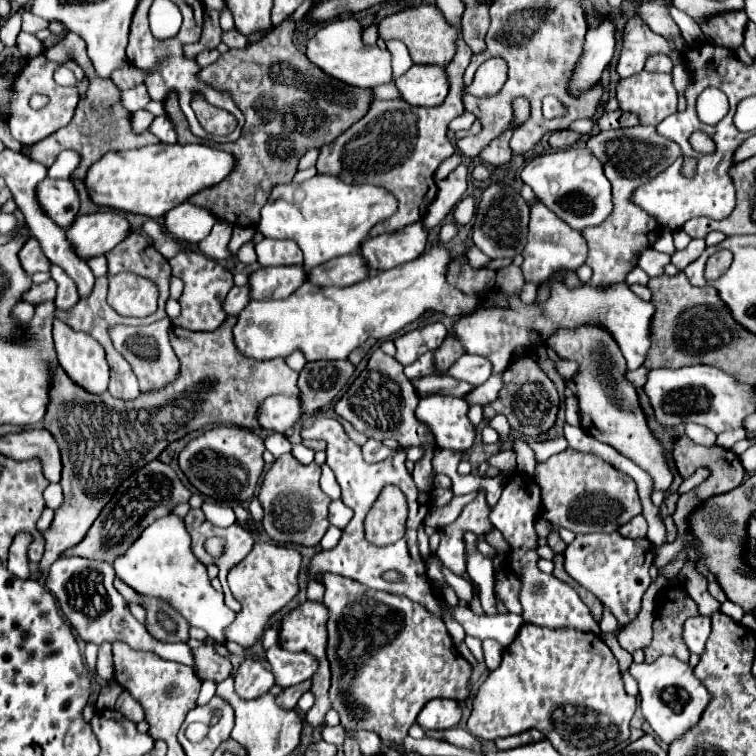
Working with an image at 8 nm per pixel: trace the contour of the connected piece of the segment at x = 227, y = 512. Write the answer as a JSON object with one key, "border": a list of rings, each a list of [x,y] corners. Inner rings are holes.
{"border":[[[211,500],[203,502],[203,512],[205,512],[207,520],[217,524],[217,526],[231,526],[235,522],[235,514],[233,514],[231,508],[219,506],[219,504],[211,502]]]}

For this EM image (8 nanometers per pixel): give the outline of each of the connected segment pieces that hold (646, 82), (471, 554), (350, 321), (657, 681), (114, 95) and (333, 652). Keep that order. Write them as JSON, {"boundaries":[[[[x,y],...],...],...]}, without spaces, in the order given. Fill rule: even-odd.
{"boundaries":[[[[641,70],[619,80],[615,98],[623,112],[631,112],[643,126],[657,126],[675,112],[673,74]]],[[[471,532],[465,534],[465,544],[467,544],[467,572],[481,586],[481,598],[479,600],[483,604],[485,614],[497,616],[501,612],[497,610],[497,600],[493,596],[493,584],[495,584],[493,576],[495,576],[495,570],[493,570],[491,560],[477,550],[477,542],[479,542],[479,538],[475,534]]],[[[435,242],[425,256],[347,288],[321,288],[305,282],[283,300],[251,300],[233,326],[235,348],[253,360],[287,358],[295,350],[303,352],[309,362],[345,360],[367,338],[389,338],[425,310],[439,310],[449,316],[467,314],[477,306],[477,300],[469,300],[461,290],[447,284],[445,272],[449,262],[449,252]]],[[[661,656],[655,662],[637,664],[633,662],[629,668],[631,676],[639,682],[639,696],[641,696],[641,710],[645,720],[651,724],[653,732],[659,736],[663,744],[673,744],[675,740],[683,738],[701,718],[705,708],[711,702],[711,692],[705,688],[701,680],[693,674],[693,668],[679,658]]],[[[69,32],[63,44],[57,44],[53,48],[49,48],[47,58],[51,58],[53,62],[67,62],[65,54],[73,54],[73,60],[85,70],[85,74],[89,76],[89,90],[85,100],[79,102],[73,120],[69,122],[69,126],[57,130],[57,134],[51,134],[49,138],[33,144],[31,148],[25,150],[25,156],[29,156],[31,160],[37,160],[45,166],[51,166],[57,158],[59,152],[63,150],[75,150],[81,154],[81,166],[75,170],[75,178],[83,180],[85,170],[97,162],[103,154],[107,154],[109,150],[131,150],[131,148],[141,148],[147,144],[157,144],[159,140],[151,134],[151,132],[143,132],[143,134],[133,134],[131,132],[131,114],[121,106],[121,98],[119,98],[119,90],[117,86],[109,80],[105,82],[103,78],[97,78],[97,74],[93,74],[93,66],[89,66],[89,56],[85,54],[85,40],[75,34]]],[[[327,574],[323,578],[325,606],[329,608],[327,620],[327,658],[331,664],[331,690],[329,700],[333,710],[339,712],[341,726],[347,732],[373,730],[383,742],[395,744],[399,754],[403,752],[403,740],[411,724],[415,724],[421,708],[433,698],[467,698],[467,682],[473,672],[471,664],[459,656],[453,640],[439,618],[433,618],[421,604],[411,602],[405,596],[393,596],[387,592],[375,592],[351,578]]]]}

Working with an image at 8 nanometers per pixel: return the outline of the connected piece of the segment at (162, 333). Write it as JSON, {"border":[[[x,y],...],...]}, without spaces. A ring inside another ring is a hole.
{"border":[[[163,318],[149,326],[115,326],[109,332],[115,350],[121,352],[125,356],[125,360],[131,364],[133,372],[139,378],[139,386],[143,392],[151,390],[151,388],[161,388],[161,386],[165,386],[165,382],[171,382],[173,376],[177,376],[179,362],[169,344],[169,334],[167,334],[169,326],[171,326],[171,320]]]}

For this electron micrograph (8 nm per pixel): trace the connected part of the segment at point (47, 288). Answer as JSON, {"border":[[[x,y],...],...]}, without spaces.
{"border":[[[47,280],[43,284],[33,284],[31,290],[23,294],[23,300],[33,302],[33,304],[41,304],[45,300],[55,300],[55,292],[57,292],[57,282]]]}

